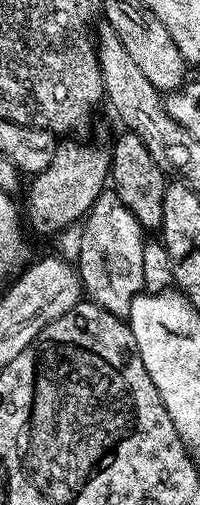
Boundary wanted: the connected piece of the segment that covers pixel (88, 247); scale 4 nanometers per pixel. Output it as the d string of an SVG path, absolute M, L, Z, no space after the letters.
M106 189L100 193L85 216L85 223L86 225L80 233L80 261L78 260L78 272L83 292L86 294L87 300L93 301L95 305L101 305L103 309L110 311L116 317L127 318L130 303L144 289L142 251L146 240L145 230L126 205L120 201L119 195L112 189Z

